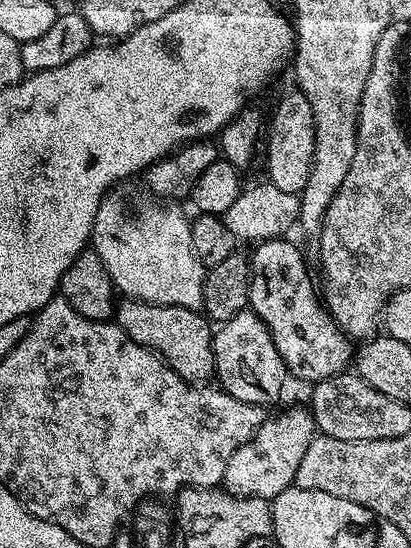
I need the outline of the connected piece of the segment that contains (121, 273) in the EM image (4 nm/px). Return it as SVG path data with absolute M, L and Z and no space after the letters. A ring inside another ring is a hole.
M115 185L103 195L100 209L96 209L96 221L92 236L92 250L104 261L108 277L127 300L156 305L176 305L184 309L199 310L204 297L204 281L207 268L192 249L191 220L181 211L181 206L154 198L141 186Z

